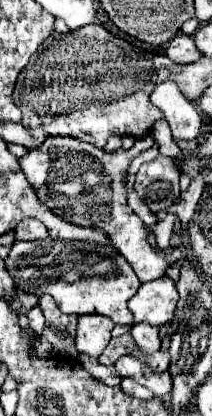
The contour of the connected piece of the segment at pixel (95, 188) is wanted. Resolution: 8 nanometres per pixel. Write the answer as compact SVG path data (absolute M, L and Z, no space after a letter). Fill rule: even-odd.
M147 135L131 149L117 149L113 153L107 153L105 149L97 149L91 143L73 139L73 137L45 137L43 145L39 149L29 149L21 159L21 171L25 173L31 187L35 187L35 193L39 195L39 201L47 205L55 215L61 219L67 219L69 223L75 223L77 227L95 227L101 229L111 245L131 263L141 283L159 279L165 275L169 265L181 259L181 251L167 251L165 255L157 253L147 243L147 233L152 232L156 236L157 245L166 250L170 247L170 239L174 229L176 216L168 213L164 220L157 224L147 226L127 205L127 169L131 161L145 149L153 145L153 137ZM71 185L85 185L81 195L71 195Z

